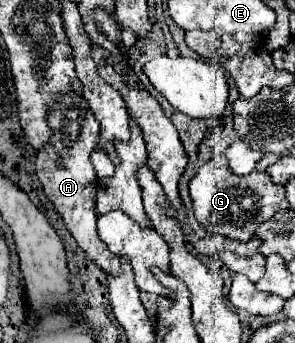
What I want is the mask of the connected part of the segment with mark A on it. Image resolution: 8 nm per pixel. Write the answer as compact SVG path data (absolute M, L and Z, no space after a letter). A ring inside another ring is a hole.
M64 95L58 103L52 105L48 123L52 125L52 141L48 149L42 149L36 157L36 175L40 185L44 187L46 197L54 203L56 211L62 215L68 231L76 239L76 243L86 251L86 255L106 273L106 275L118 275L120 273L120 259L112 257L108 249L104 249L104 241L98 237L96 229L96 173L90 161L90 153L96 147L98 137L98 121L92 117L92 111L88 109L88 103L82 95ZM56 163L62 163L62 167L56 167Z

